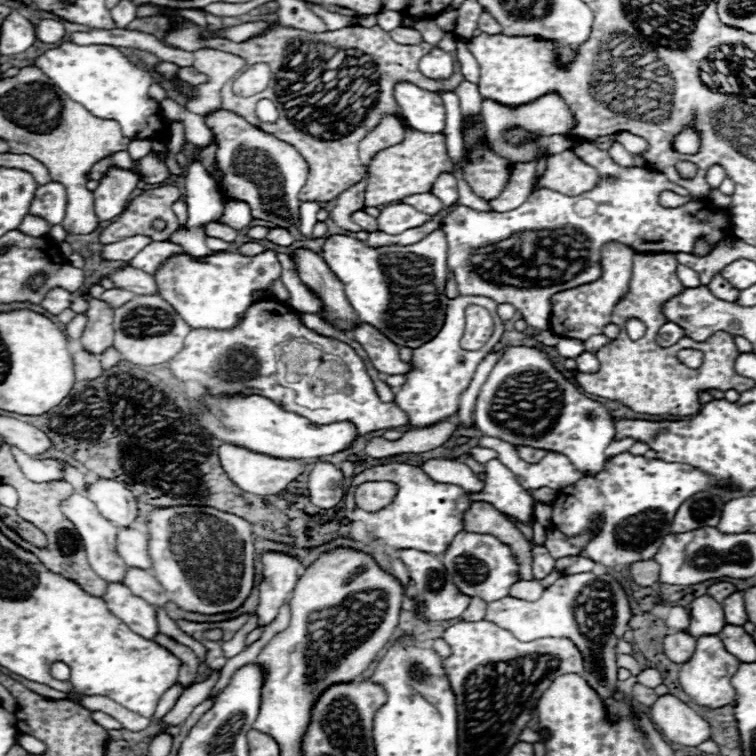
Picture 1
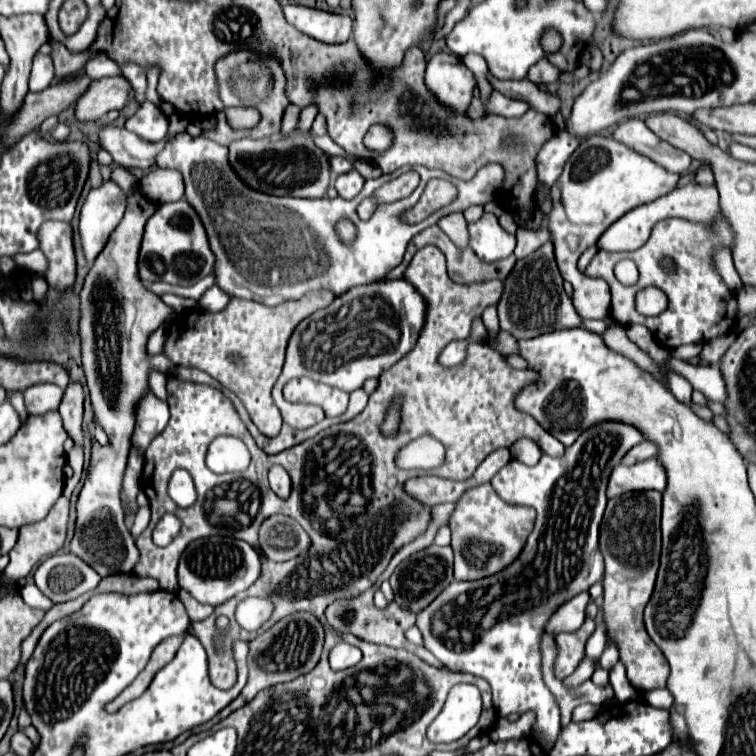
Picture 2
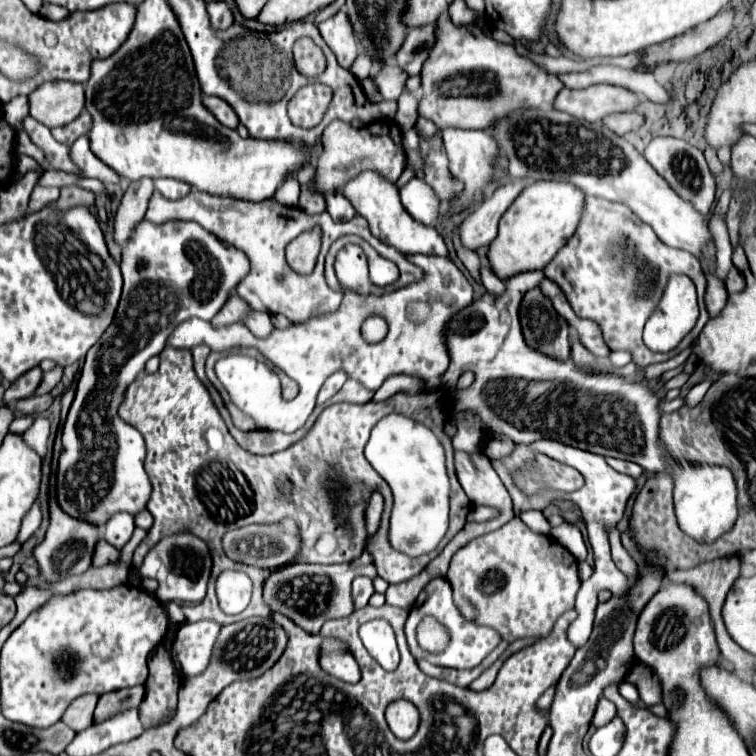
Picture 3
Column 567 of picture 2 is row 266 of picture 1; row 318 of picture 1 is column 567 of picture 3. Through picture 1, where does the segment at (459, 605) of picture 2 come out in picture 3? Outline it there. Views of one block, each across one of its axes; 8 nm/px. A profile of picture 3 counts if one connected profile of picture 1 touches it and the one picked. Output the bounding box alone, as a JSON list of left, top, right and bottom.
[552,524,586,560]

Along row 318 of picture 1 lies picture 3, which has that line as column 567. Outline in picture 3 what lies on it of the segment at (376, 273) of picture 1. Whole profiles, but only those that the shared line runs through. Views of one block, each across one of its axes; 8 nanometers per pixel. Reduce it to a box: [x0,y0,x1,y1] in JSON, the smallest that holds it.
[442,270,668,472]

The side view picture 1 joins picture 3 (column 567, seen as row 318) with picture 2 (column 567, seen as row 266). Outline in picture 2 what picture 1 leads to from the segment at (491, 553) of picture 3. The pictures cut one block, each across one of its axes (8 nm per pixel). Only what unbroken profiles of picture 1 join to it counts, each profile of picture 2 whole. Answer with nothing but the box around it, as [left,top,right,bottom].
[546,592,590,634]

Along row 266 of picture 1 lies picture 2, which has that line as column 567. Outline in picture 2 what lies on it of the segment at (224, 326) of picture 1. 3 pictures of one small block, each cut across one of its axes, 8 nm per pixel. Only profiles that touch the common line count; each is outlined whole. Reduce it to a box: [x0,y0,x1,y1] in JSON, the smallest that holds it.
[546,136,680,320]

